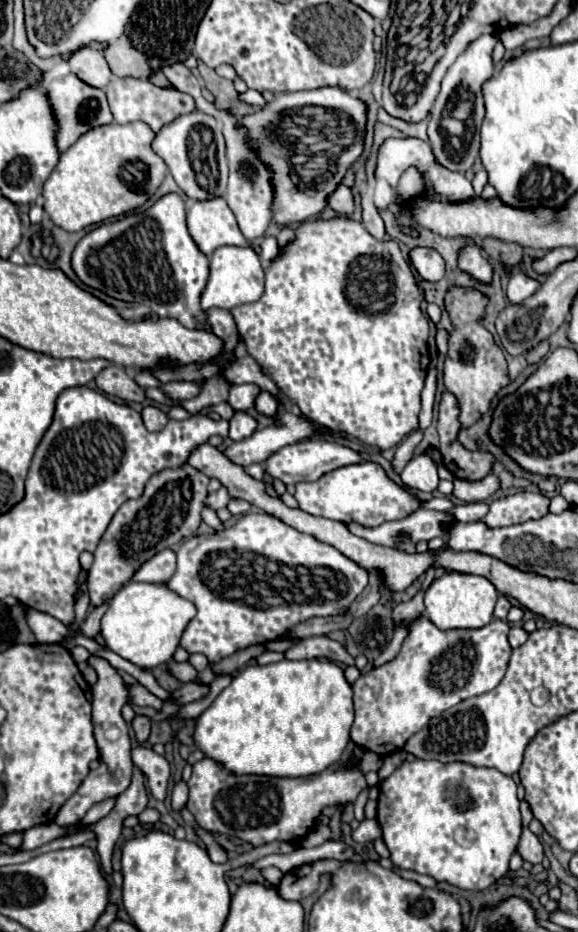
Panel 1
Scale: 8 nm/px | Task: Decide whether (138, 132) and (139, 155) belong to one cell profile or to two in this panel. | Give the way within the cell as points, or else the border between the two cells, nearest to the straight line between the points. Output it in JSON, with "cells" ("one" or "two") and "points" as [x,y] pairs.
{"cells":"one","points":[[139,144]]}

